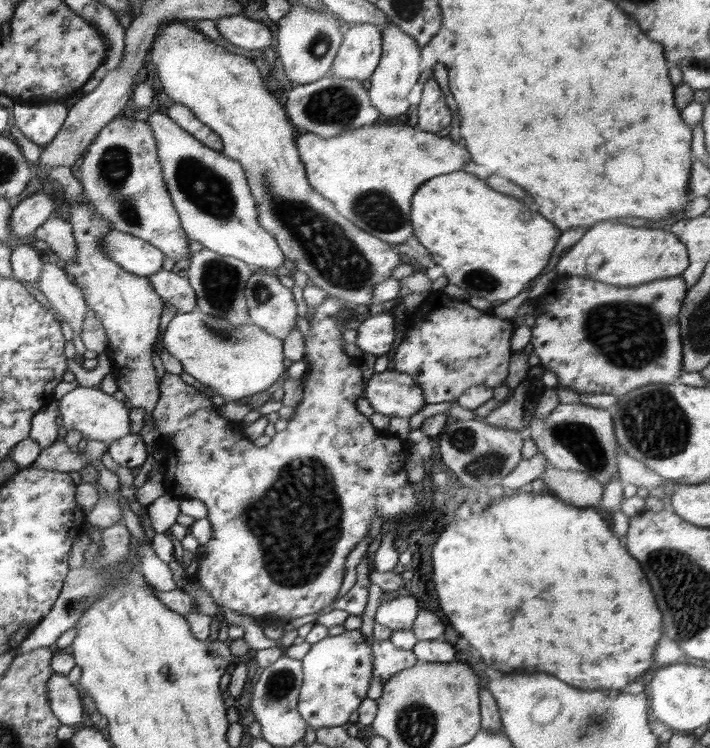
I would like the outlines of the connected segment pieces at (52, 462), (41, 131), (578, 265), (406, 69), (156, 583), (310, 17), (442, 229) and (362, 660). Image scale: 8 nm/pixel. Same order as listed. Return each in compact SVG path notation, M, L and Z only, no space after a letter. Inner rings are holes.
M57 440L54 444L42 450L39 458L31 465L48 470L58 470L61 473L80 471L87 464L94 464L86 452L70 452L67 444L62 440Z
M15 103L10 109L12 124L40 146L46 146L60 132L68 114L64 103Z
M600 222L584 233L584 236L571 246L556 265L557 278L566 275L592 278L611 286L636 286L660 278L680 277L690 262L687 248L679 238L667 228L651 229L647 227L624 226L612 222ZM602 254L604 262L596 272L588 272L588 256Z
M386 22L381 30L383 32L381 59L376 70L369 78L371 86L367 91L370 102L380 112L381 119L397 118L401 114L408 113L408 108L412 104L408 100L408 94L418 82L421 73L421 48L408 34L392 25L392 22Z
M151 542L145 545L140 544L136 552L140 561L138 570L142 571L144 579L148 581L158 591L172 591L174 589L181 589L177 587L172 571L168 567L168 563L160 560L151 546Z
M304 4L290 6L290 11L275 24L274 30L278 40L277 57L290 83L310 84L327 75L344 38L342 28L342 18L328 8L324 12L316 12L308 10Z
M464 170L432 178L420 185L411 198L410 218L418 242L428 248L435 264L444 268L448 282L466 290L471 297L478 296L488 302L510 300L540 276L562 233L538 212L530 212L522 200L494 190L484 180Z
M360 630L344 631L338 636L328 635L326 638L311 644L311 648L301 661L303 685L299 692L298 712L314 729L331 726L342 726L348 721L352 712L358 710L364 697L368 697L368 688L372 680L372 646L362 636Z

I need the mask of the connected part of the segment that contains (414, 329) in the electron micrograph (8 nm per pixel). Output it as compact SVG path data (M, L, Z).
M431 291L407 320L410 332L405 333L396 349L394 370L410 373L413 382L424 392L428 404L456 401L472 386L483 385L494 390L507 384L510 357L514 353L510 348L511 336L516 328L513 319L500 319L491 312L476 309L467 301L453 299L443 291Z

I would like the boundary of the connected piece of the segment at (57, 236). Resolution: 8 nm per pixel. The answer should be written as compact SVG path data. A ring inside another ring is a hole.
M50 216L34 232L34 238L50 244L52 257L59 263L74 259L78 255L78 246L72 234L72 224L59 217Z

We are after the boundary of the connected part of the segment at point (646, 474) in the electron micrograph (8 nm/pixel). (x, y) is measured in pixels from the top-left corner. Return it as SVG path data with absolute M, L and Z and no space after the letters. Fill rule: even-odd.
M620 448L618 466L620 466L618 476L623 487L628 486L628 484L634 484L634 486L648 490L652 488L664 489L665 478L650 470L644 463L627 456Z

